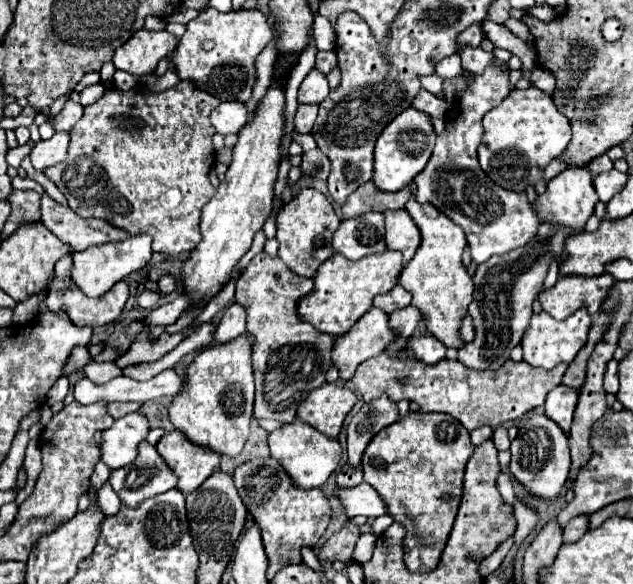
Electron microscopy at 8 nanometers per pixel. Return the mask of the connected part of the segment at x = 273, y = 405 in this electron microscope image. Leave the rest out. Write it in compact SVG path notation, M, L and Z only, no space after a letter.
M259 252L247 266L247 270L237 280L237 292L235 302L243 304L247 310L247 332L255 338L253 346L253 372L255 372L255 418L273 418L277 422L291 422L295 420L299 404L309 396L311 390L319 388L325 382L325 372L331 366L331 348L333 348L333 336L319 332L311 324L305 324L299 320L297 304L299 300L313 290L313 280L295 276L293 272L287 272L287 266L283 260L267 256L265 252Z

